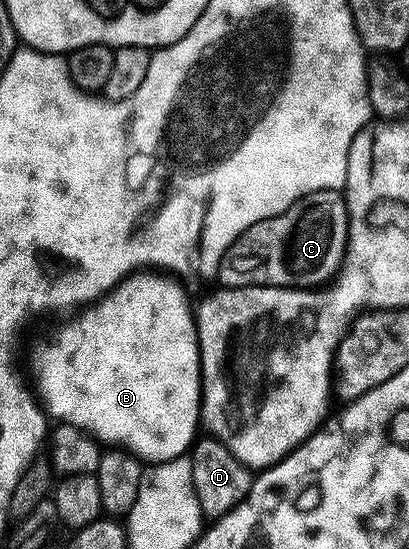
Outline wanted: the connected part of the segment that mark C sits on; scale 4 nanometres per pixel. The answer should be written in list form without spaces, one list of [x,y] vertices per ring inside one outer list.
[[[339,191],[306,194],[285,212],[250,226],[226,250],[215,279],[225,288],[245,288],[268,284],[272,288],[320,286],[335,277],[348,247],[348,214],[345,197]]]

